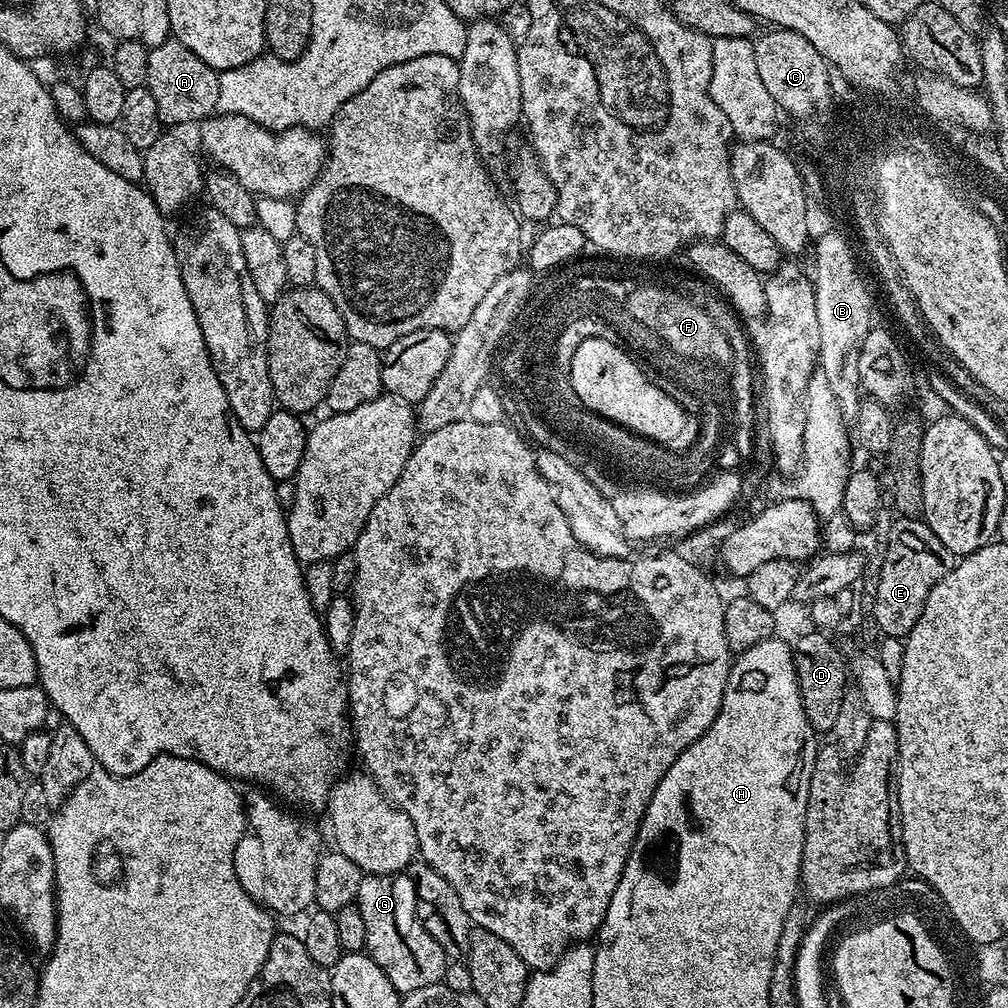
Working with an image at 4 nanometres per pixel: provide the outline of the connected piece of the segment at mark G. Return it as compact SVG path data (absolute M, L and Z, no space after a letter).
M393 872L390 876L365 875L358 886L355 905L362 914L362 926L366 926L366 955L378 962L396 992L422 990L422 986L434 986L443 981L450 961L442 946L426 934L418 918L416 884L409 876L404 872Z

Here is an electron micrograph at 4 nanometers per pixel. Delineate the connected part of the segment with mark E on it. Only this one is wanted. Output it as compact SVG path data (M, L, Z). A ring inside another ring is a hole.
M900 516L888 528L888 545L884 548L884 561L880 564L880 577L876 580L876 597L872 600L870 616L885 637L907 638L914 630L914 622L926 606L930 590L952 569L954 557L930 530L923 519Z

